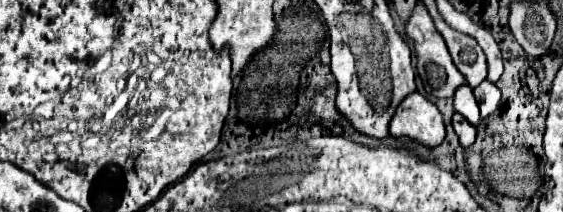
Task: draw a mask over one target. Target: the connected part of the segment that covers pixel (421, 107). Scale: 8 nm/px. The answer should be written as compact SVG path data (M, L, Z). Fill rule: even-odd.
M414 91L396 109L390 121L390 135L410 137L426 147L436 147L444 141L444 121L438 107L424 95Z

